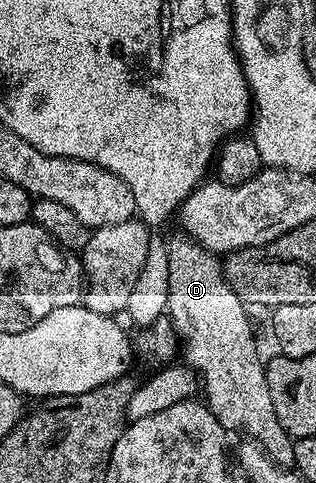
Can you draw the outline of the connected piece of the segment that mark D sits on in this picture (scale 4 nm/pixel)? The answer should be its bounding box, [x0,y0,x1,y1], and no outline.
[167,233,294,464]

